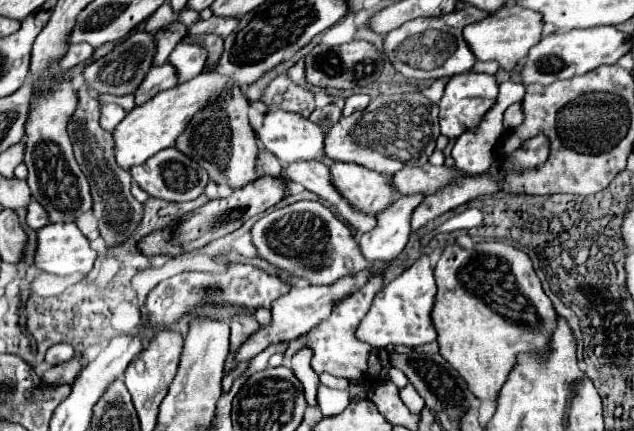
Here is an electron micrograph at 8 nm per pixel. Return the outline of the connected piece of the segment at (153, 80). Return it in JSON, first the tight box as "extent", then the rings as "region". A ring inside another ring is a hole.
{"extent":[134,61,176,105],"region":[[[168,61],[164,65],[152,67],[150,73],[146,75],[146,79],[142,81],[142,85],[138,87],[138,91],[134,93],[136,95],[136,105],[146,103],[156,93],[160,93],[164,89],[170,89],[174,85],[176,85],[176,69]]]}

